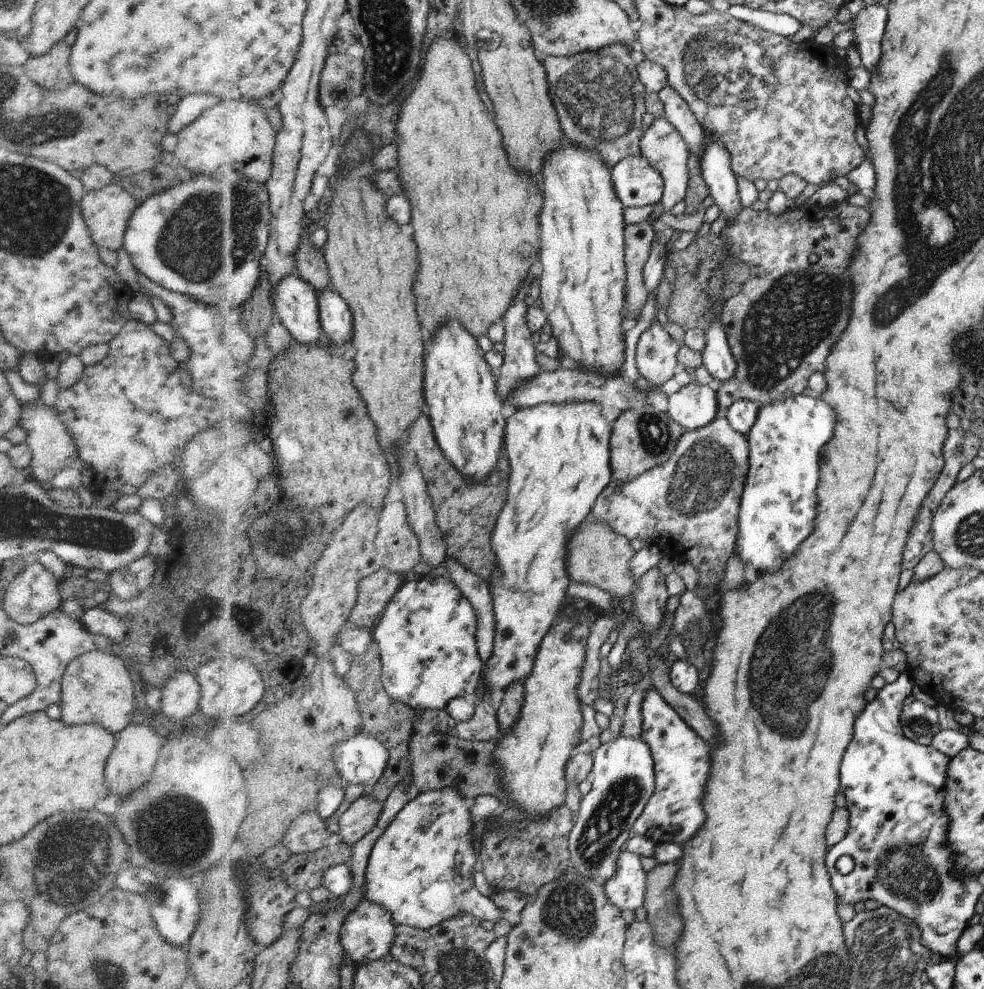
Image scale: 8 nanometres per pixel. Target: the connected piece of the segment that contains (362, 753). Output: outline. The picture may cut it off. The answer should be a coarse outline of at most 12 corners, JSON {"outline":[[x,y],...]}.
{"outline":[[361,732],[336,746],[344,780],[368,790],[391,760],[378,738]]}

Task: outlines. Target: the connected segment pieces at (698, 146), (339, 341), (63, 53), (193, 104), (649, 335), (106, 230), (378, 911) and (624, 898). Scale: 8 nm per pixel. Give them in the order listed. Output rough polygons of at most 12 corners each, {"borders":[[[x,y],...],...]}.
{"borders":[[[668,85],[658,92],[670,125],[700,160],[706,134],[688,104]],[[334,287],[318,291],[324,334],[336,346],[354,338],[354,314]],[[60,40],[24,70],[38,86],[63,90],[75,82],[71,47]],[[214,94],[187,95],[167,126],[177,134],[220,100]],[[657,318],[640,334],[636,365],[649,386],[673,379],[680,342]],[[116,181],[88,191],[82,216],[95,246],[114,252],[136,200]],[[364,900],[344,924],[342,944],[356,965],[392,957],[398,925]],[[620,850],[616,874],[605,881],[610,902],[644,906],[642,857]]]}

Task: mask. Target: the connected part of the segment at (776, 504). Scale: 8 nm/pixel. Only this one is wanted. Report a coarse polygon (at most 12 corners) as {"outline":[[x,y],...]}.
{"outline":[[822,398],[761,406],[735,553],[778,570],[817,527]]}

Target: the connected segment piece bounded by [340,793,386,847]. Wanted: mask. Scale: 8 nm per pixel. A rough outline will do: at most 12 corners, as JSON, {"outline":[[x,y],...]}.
{"outline":[[360,797],[341,817],[348,845],[361,842],[382,817],[386,803]]}

